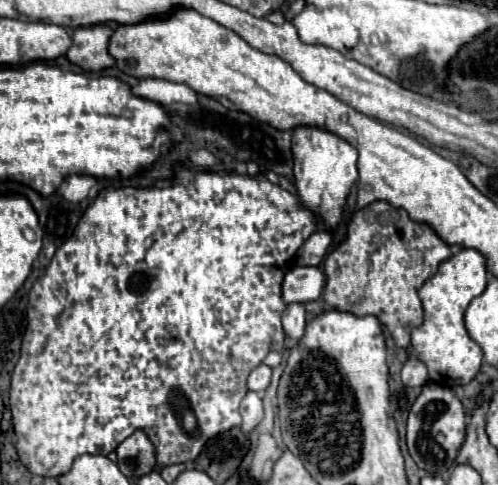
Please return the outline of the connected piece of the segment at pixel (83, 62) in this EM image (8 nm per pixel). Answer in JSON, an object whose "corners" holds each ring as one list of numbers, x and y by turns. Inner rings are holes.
{"corners":[[93,25,79,27,73,33,73,45,67,51,67,59,79,65,83,71,101,71,115,63,107,51,107,41,111,37,111,27]]}

